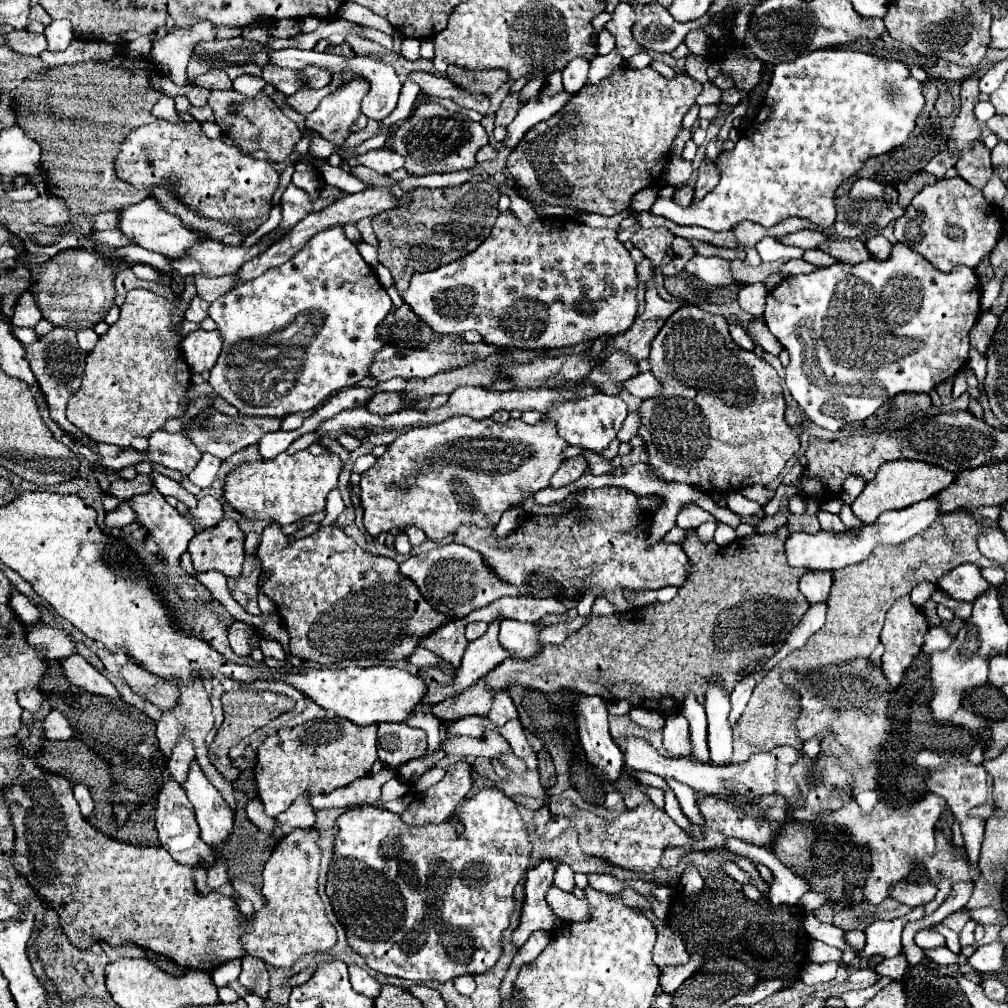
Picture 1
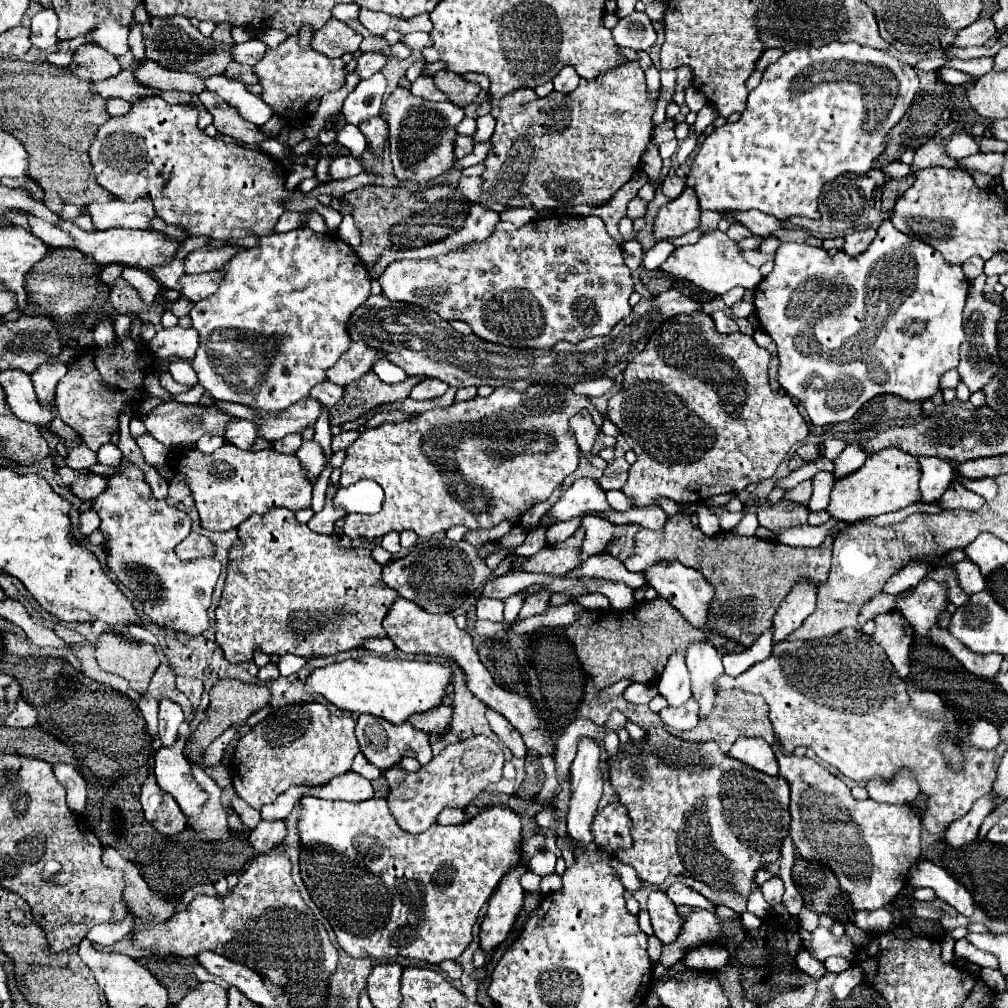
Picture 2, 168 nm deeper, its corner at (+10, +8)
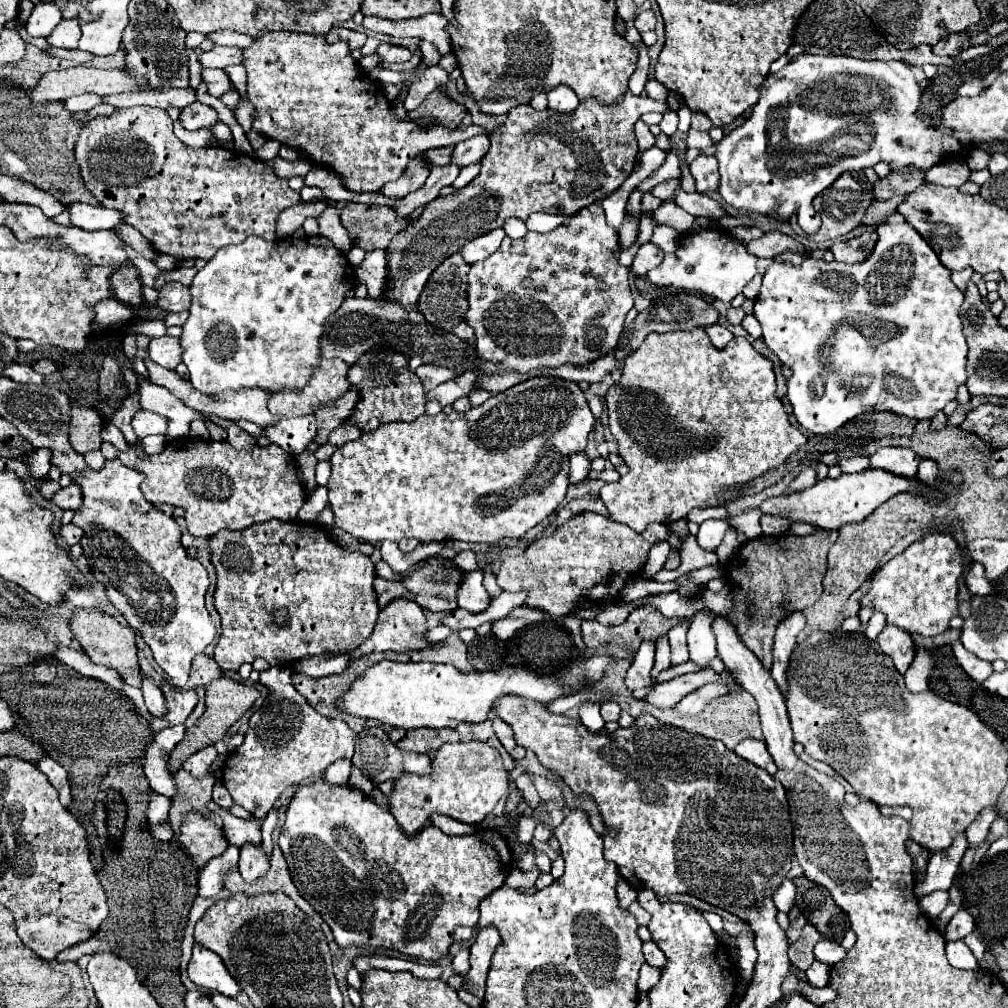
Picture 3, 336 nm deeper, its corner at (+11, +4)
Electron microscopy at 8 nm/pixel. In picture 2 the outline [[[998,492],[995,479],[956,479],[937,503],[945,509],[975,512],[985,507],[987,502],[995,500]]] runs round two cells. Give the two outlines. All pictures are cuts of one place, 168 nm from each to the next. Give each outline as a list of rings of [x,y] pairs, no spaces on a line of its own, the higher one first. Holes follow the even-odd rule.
[[[956,479],[937,503],[945,509],[964,509],[975,512],[985,507],[987,501],[983,496],[967,490],[960,479]]]
[[[960,479],[960,481],[967,490],[971,490],[971,492],[974,492],[979,496],[983,496],[987,502],[995,500],[996,495],[999,492],[995,479],[981,479],[973,481]]]

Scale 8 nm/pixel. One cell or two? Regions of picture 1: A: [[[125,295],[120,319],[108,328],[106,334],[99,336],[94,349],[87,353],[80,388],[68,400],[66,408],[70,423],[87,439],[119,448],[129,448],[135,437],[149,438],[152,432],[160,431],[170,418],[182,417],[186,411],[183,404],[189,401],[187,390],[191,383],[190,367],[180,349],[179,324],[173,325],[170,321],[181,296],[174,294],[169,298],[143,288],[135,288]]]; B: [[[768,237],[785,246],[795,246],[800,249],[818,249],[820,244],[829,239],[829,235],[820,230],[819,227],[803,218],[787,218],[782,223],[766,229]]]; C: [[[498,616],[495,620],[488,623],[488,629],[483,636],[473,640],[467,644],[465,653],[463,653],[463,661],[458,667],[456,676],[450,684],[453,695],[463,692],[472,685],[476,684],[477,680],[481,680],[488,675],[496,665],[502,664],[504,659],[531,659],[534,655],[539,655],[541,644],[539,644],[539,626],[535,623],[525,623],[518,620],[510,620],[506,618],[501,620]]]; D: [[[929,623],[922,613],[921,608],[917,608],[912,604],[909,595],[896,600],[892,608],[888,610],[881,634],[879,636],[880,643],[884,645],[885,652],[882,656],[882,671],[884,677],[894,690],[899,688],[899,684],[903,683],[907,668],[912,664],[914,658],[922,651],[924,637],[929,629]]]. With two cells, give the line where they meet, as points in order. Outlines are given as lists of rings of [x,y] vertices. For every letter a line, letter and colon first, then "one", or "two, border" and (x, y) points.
A: one
B: two, border (819, 230), (798, 229), (775, 237)
C: two, border (501, 620), (498, 624), (498, 641), (510, 653), (511, 658)
D: one

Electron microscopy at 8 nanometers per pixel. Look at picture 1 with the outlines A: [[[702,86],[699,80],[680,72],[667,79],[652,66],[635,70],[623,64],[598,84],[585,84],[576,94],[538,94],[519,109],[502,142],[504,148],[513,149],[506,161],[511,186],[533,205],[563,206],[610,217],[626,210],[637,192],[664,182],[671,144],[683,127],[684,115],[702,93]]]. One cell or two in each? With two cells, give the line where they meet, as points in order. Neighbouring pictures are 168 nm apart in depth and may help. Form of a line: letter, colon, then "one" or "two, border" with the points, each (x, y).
A: two, border (572, 95), (553, 115), (536, 123), (513, 149)

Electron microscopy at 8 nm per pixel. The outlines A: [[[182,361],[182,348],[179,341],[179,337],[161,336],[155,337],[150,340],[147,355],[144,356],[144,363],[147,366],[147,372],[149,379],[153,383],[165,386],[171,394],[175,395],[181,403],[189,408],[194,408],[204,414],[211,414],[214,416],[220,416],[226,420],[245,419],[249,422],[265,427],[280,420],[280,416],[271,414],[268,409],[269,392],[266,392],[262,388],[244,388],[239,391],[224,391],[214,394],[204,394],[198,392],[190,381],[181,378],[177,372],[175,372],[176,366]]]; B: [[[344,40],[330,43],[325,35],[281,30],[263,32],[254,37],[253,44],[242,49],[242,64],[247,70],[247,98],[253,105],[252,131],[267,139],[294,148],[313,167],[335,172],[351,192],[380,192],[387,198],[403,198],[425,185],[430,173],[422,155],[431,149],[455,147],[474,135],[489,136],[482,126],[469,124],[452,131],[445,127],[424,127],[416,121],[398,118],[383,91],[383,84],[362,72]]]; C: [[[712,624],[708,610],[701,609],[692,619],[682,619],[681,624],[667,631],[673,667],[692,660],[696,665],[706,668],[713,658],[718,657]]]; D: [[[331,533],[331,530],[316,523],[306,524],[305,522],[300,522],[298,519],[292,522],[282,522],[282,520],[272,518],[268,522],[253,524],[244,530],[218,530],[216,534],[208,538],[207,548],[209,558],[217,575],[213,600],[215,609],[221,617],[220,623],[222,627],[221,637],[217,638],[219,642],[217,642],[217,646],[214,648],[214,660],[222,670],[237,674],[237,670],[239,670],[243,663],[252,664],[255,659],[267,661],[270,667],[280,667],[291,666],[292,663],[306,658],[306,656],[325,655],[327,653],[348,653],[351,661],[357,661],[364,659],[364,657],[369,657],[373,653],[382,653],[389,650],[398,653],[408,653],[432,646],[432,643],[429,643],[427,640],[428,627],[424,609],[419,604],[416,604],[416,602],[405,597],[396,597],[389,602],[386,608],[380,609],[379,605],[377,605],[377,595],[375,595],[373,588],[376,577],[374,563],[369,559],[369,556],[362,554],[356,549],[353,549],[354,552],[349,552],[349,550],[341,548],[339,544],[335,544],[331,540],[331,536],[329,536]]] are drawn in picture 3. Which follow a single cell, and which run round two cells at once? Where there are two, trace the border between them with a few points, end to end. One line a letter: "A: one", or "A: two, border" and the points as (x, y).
A: two, border (146, 356), (161, 366), (174, 370)
B: two, border (421, 155), (413, 157), (395, 180), (388, 181), (378, 191)
C: two, border (692, 619), (685, 636), (687, 653), (690, 659)
D: two, border (380, 609), (371, 633), (359, 645), (347, 652)

